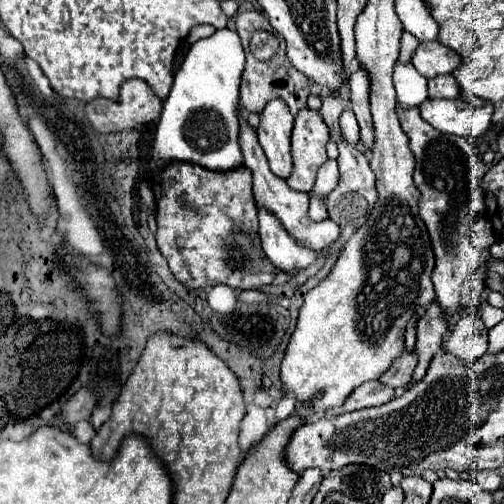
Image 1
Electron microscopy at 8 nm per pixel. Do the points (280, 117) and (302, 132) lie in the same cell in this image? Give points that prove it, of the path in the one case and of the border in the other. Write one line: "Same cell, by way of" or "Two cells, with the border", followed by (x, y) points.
Two cells, with the border (286, 180), (291, 176), (294, 167), (293, 156), (291, 153), (291, 137), (294, 125), (294, 116)

